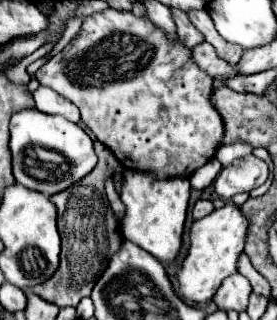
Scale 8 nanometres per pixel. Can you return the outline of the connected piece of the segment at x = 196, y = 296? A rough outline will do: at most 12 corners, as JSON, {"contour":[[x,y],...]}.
{"contour":[[225,203],[193,223],[179,293],[205,303],[237,273],[249,219]]}

